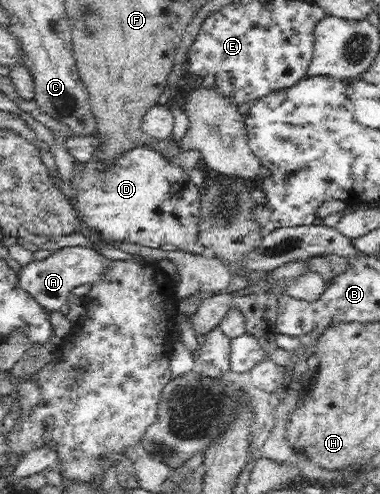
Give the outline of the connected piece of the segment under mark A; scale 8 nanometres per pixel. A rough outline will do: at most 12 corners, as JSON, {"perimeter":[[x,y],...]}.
{"perimeter":[[63,247],[18,270],[20,288],[49,312],[79,285],[97,282],[110,260]]}

